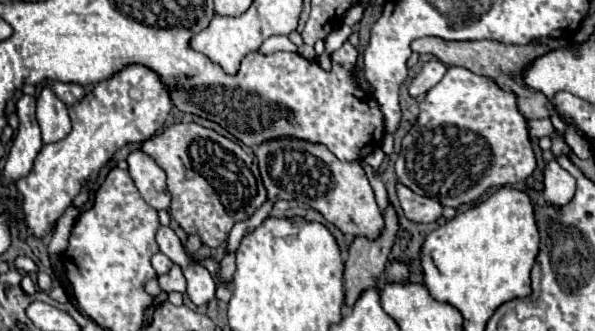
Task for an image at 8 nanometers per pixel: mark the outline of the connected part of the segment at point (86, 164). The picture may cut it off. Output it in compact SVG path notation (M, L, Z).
M142 64L124 66L108 80L98 82L94 90L80 102L72 104L68 108L72 132L60 142L42 146L34 160L32 172L16 182L18 194L24 198L24 214L30 230L38 238L50 234L56 226L56 220L68 210L80 192L78 188L92 174L98 174L116 150L128 144L140 144L162 130L172 106L168 86L154 70Z

